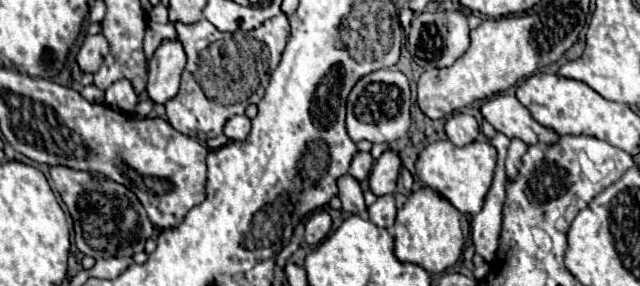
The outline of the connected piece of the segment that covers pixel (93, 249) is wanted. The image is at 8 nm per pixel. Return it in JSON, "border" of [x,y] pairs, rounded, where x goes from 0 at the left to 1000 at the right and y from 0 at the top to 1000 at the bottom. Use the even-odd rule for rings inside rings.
{"border":[[[81,580],[78,615],[116,769],[116,839],[128,888],[156,909],[222,881],[225,846],[241,818],[241,783],[213,678],[159,608],[109,594],[106,580]]]}

